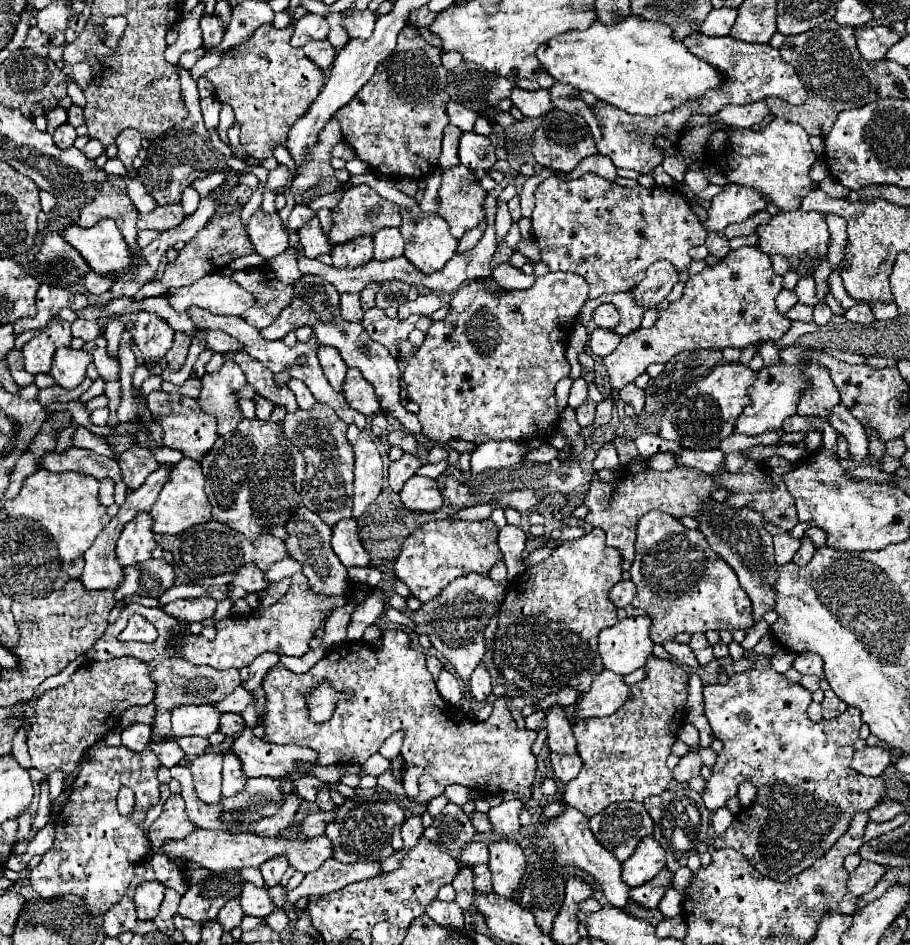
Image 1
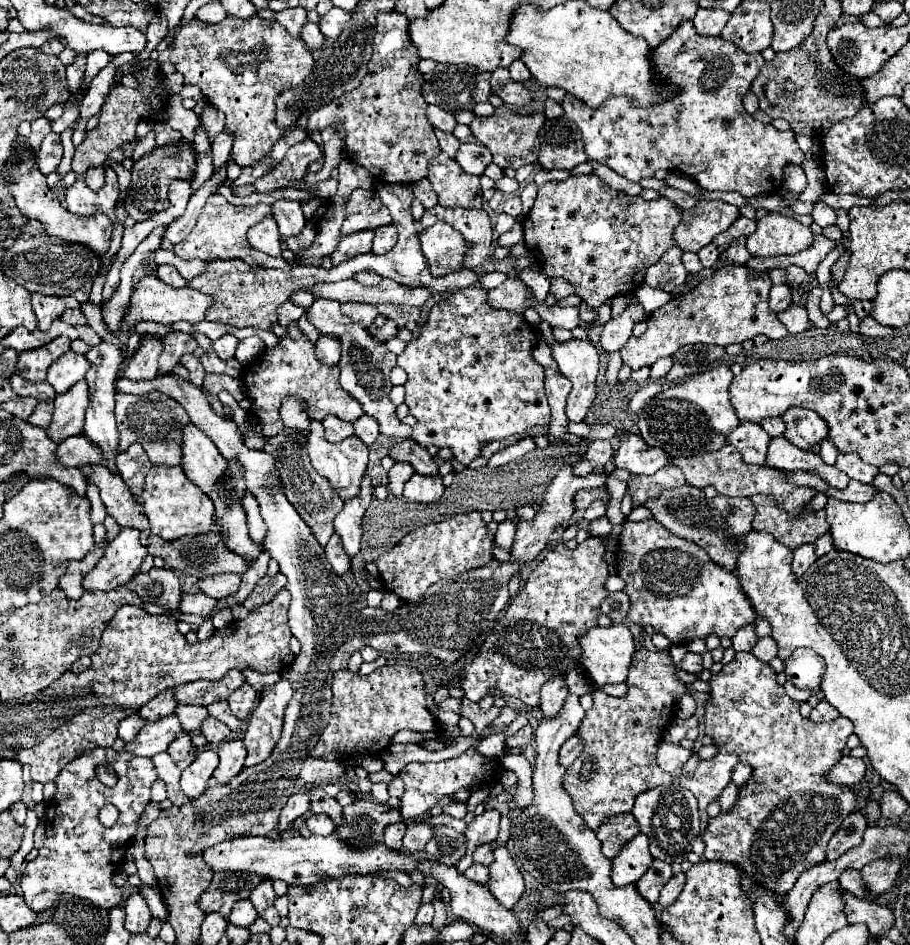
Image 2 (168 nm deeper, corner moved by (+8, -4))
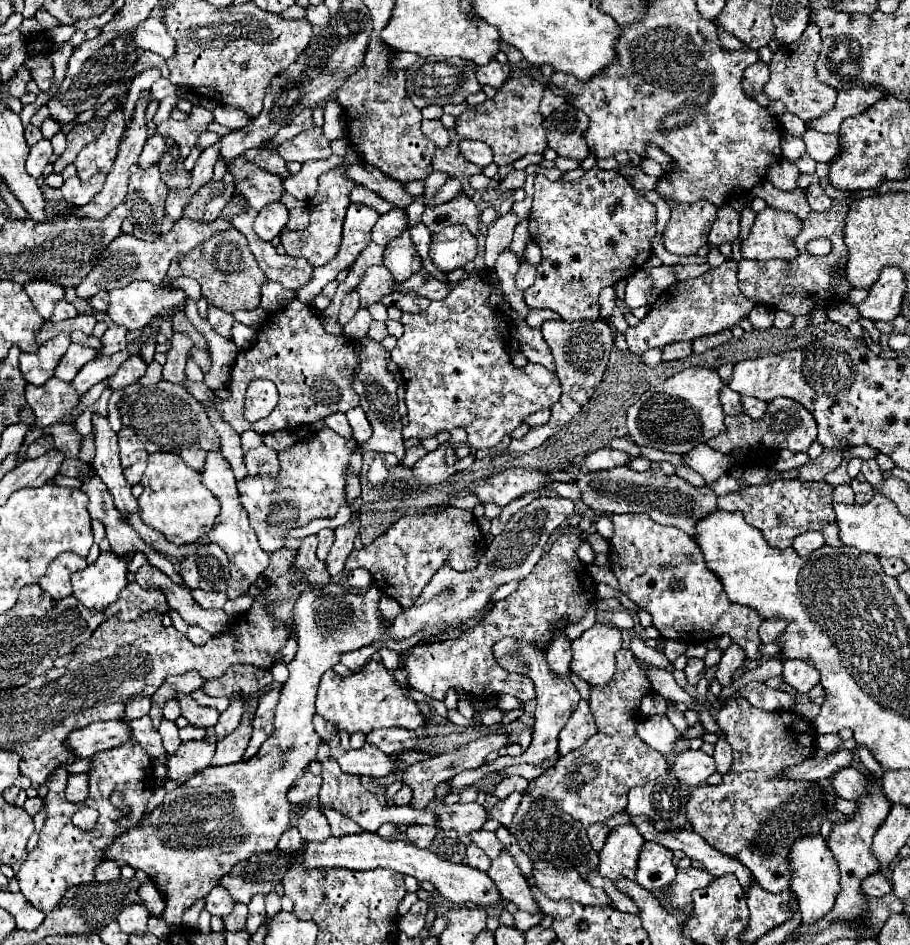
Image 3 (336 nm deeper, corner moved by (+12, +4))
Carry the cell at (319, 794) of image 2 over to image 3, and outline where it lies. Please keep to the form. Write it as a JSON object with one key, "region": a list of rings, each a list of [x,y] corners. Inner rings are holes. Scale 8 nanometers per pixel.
{"region":[[[321,807],[321,811],[329,819],[333,835],[347,835],[347,833],[361,831],[361,827],[355,821],[351,821],[347,815],[341,815],[337,809],[333,809],[333,807]]]}

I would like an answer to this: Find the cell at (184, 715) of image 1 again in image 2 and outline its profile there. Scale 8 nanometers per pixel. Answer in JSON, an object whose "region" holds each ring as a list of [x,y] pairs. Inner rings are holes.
{"region":[[[169,715],[169,717],[159,719],[155,723],[145,723],[145,727],[139,731],[139,735],[133,743],[125,743],[123,739],[115,739],[113,749],[127,751],[127,753],[137,755],[137,757],[153,757],[155,753],[165,751],[167,745],[181,731],[183,729],[181,729],[179,719],[175,715]]]}

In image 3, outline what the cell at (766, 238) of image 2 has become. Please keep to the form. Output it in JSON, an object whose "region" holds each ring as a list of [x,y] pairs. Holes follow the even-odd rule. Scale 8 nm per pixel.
{"region":[[[765,207],[757,213],[749,237],[741,243],[745,259],[795,259],[795,237],[801,233],[803,223],[793,213]]]}

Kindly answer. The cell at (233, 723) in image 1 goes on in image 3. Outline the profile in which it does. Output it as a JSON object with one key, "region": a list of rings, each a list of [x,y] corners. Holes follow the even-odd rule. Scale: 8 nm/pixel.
{"region":[[[177,695],[177,701],[181,705],[181,715],[195,727],[203,727],[203,729],[211,729],[217,725],[219,719],[219,711],[213,707],[201,707],[197,705],[191,695]]]}

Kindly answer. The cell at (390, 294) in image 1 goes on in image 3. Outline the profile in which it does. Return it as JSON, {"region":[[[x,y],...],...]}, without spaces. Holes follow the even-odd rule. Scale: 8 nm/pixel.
{"region":[[[389,293],[389,295],[385,295],[383,305],[385,305],[385,307],[397,307],[397,309],[401,309],[403,313],[405,313],[405,311],[419,313],[419,311],[427,309],[429,299],[421,299],[421,297],[413,295],[413,293]]]}

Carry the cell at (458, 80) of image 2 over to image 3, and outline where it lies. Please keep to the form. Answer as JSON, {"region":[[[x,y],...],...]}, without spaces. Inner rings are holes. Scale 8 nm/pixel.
{"region":[[[417,59],[407,69],[407,91],[415,107],[423,109],[427,105],[445,105],[445,103],[465,103],[473,93],[481,91],[481,83],[475,77],[477,65],[463,59]]]}

